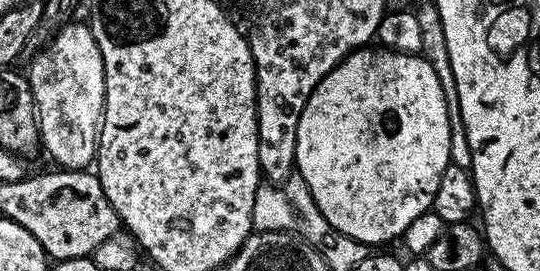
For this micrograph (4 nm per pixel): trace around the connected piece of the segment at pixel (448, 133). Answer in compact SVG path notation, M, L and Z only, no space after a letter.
M362 47L348 53L333 70L315 87L315 91L307 99L301 112L297 128L296 172L307 183L319 211L323 211L323 219L335 227L343 235L355 239L370 247L385 247L388 241L404 238L407 227L419 219L419 215L430 212L433 208L435 191L439 191L439 179L443 179L443 171L451 164L449 152L453 149L453 129L449 126L450 98L443 95L443 87L439 83L439 75L435 75L435 67L423 55L416 53L395 53L384 47Z

